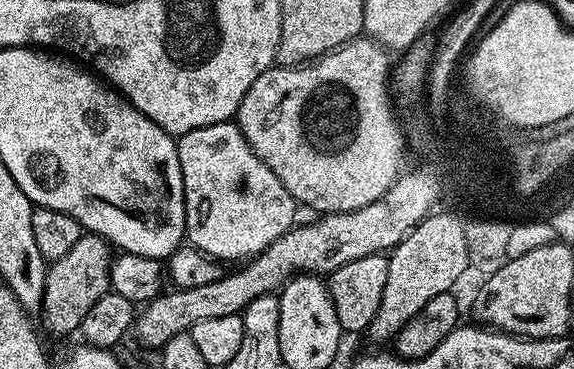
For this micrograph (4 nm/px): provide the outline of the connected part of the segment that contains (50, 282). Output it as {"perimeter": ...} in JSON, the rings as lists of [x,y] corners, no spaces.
{"perimeter":[[[83,233],[64,256],[49,263],[44,280],[44,294],[40,307],[41,329],[62,338],[79,329],[92,308],[110,290],[110,260],[112,247],[104,238]]]}

